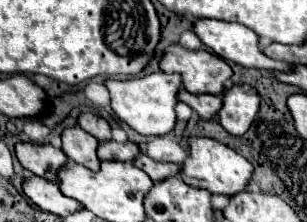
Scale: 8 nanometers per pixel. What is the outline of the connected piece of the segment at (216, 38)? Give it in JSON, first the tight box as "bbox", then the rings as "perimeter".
{"bbox":[192,18,290,72],"perimeter":[[[198,18],[192,24],[192,30],[206,48],[210,48],[224,60],[258,70],[284,70],[284,72],[290,70],[286,62],[276,62],[268,58],[260,48],[258,36],[242,24]]]}

